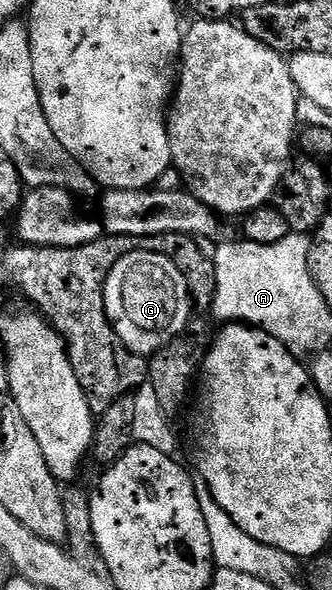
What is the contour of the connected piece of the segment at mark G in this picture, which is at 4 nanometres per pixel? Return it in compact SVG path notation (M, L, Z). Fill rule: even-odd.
M130 252L115 263L109 274L103 291L103 309L112 333L121 338L123 345L140 358L150 358L157 350L173 342L173 338L184 335L190 329L187 327L191 324L191 291L191 281L167 256L157 252Z

